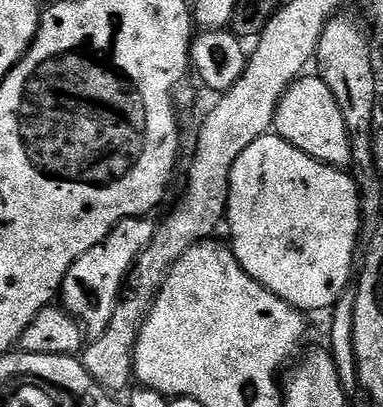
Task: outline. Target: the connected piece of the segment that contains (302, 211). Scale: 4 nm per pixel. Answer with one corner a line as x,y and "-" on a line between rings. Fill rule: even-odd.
268,134
257,138
253,146
249,146
237,158
237,162
231,171
231,181
227,184
227,215
226,227
231,227
231,240
229,247
239,259
239,265
245,269
258,284
264,284
271,292
275,292
287,304
292,304
304,314
319,312
324,309
330,310
335,307
337,298
353,280
351,267
355,264
355,247
361,241
361,217
359,215
359,192
351,176
344,169
333,168
330,164
323,164
320,160
314,160
309,154
297,150
289,142
281,137

